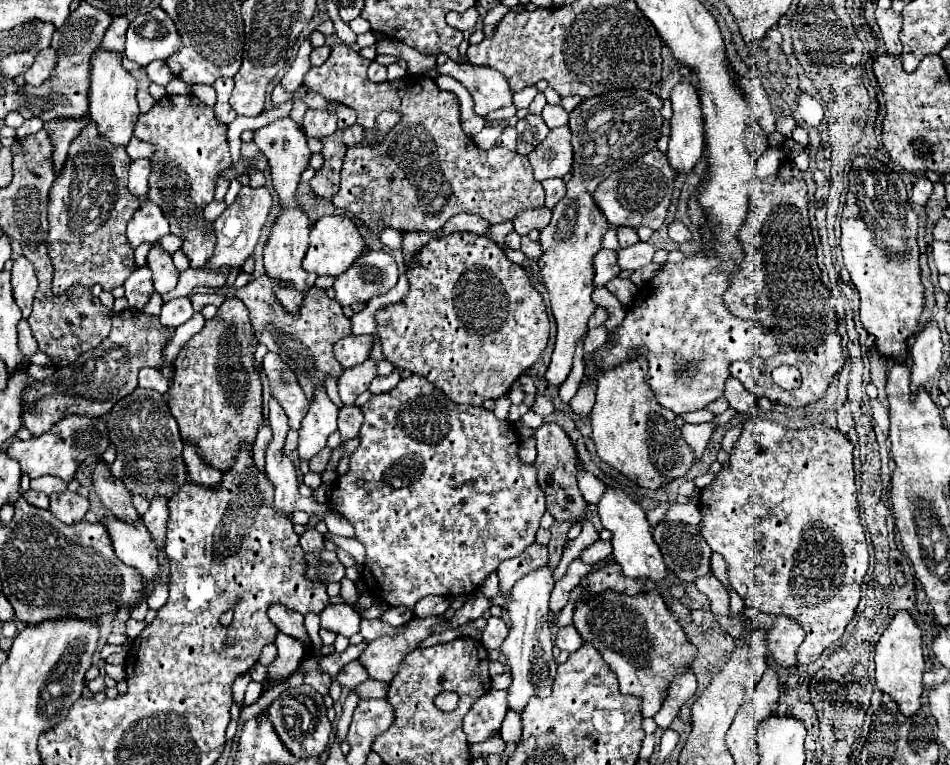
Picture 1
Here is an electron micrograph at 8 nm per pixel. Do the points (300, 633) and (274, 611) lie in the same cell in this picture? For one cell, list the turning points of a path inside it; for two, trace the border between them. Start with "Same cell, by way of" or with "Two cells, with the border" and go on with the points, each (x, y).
Same cell, by way of (287, 623)

